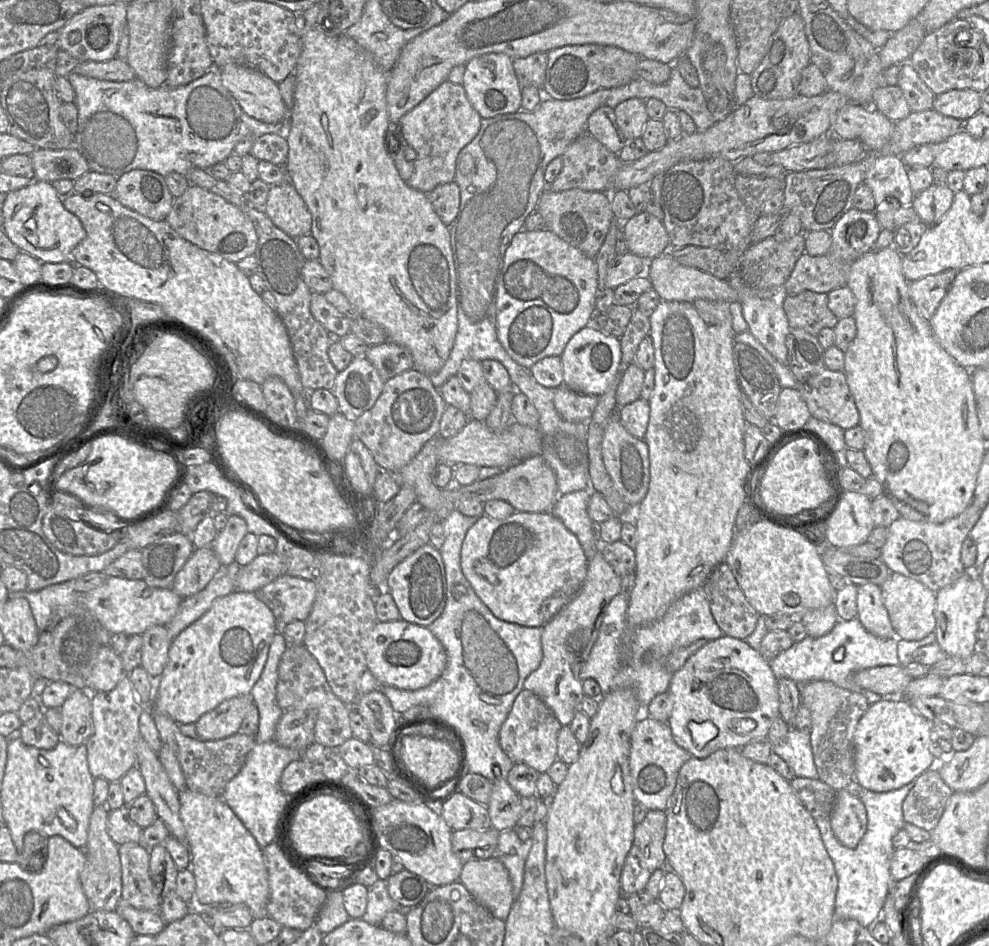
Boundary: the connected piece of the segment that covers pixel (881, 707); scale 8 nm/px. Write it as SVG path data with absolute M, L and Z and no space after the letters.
M890 696L870 704L854 732L854 779L864 789L888 792L899 789L934 765L930 752L931 721L918 713L905 697Z

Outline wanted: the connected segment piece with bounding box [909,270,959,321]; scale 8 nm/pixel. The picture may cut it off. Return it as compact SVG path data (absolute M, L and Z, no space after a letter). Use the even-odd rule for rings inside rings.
M946 270L910 282L910 297L920 315L930 321L947 294L959 270Z

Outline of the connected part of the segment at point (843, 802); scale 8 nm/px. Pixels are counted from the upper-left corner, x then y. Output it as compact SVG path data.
M846 789L837 791L829 819L836 839L848 848L855 848L867 830L864 804Z

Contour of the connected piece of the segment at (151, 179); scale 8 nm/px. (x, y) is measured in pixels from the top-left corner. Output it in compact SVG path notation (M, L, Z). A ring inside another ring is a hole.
M143 169L122 174L113 196L125 207L154 221L165 220L174 201L165 176Z

